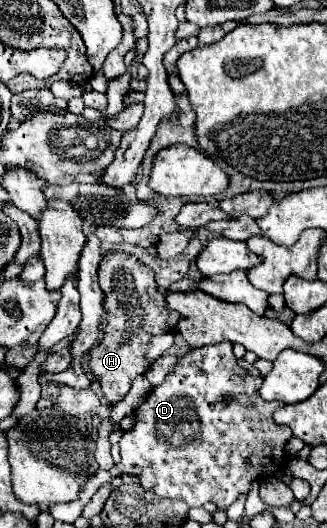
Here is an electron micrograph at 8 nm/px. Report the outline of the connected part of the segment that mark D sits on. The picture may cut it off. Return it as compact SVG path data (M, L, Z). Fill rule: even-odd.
M217 344L213 348L197 348L197 352L187 352L177 360L175 370L165 378L165 382L155 386L135 410L135 426L123 432L119 440L121 462L109 472L113 478L123 474L137 476L141 486L155 492L159 498L183 500L187 506L203 506L205 502L213 502L217 508L229 508L241 492L251 488L251 480L265 472L283 472L285 468L283 448L293 432L289 432L287 426L273 422L273 412L283 404L261 400L261 384L261 376L251 376L239 368L233 354L233 344ZM245 462L251 462L251 470L245 468Z

